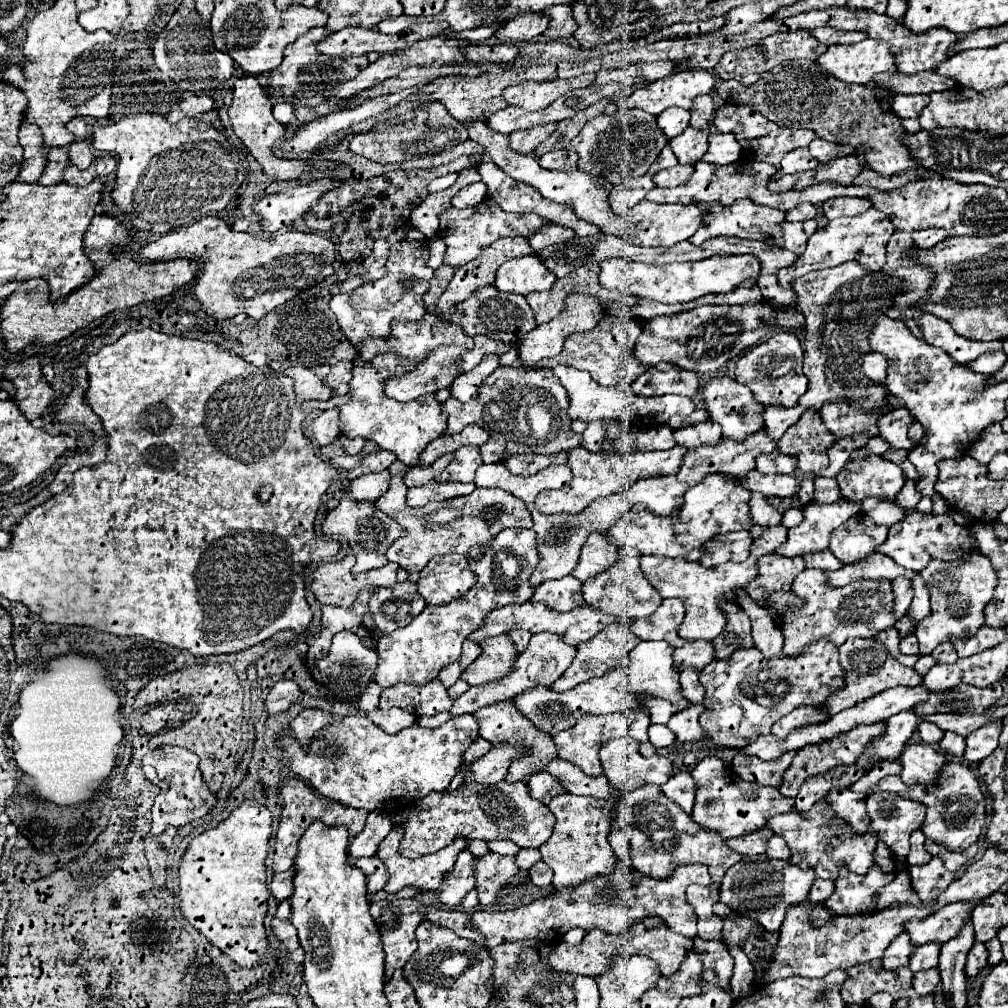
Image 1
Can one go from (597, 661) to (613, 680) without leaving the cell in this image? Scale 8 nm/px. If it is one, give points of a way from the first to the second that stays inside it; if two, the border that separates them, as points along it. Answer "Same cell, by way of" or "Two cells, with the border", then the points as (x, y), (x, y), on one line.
Two cells, with the border (570, 690), (579, 684), (588, 682), (591, 678), (601, 677), (620, 663), (626, 662), (629, 660), (630, 653), (637, 647)

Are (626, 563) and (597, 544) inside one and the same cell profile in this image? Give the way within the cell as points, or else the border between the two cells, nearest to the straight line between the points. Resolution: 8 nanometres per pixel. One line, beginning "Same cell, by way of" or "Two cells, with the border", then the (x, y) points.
Two cells, with the border (582, 583), (611, 567), (618, 558), (618, 549)

